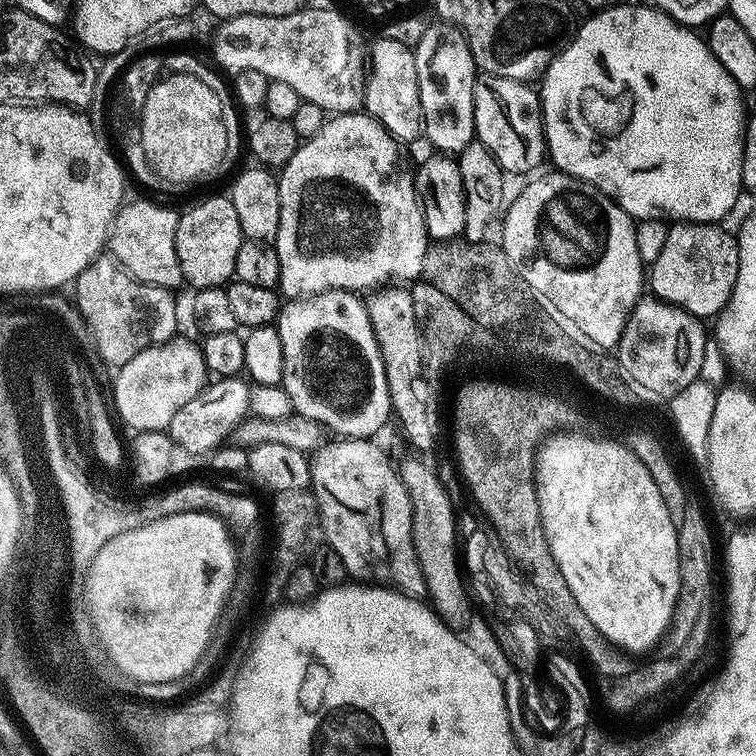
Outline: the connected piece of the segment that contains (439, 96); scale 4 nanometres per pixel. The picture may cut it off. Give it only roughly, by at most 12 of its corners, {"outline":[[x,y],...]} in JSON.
{"outline":[[455,23],[414,47],[423,135],[459,154],[473,143],[478,69]]}

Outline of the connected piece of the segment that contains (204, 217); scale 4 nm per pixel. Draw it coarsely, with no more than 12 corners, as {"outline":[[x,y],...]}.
{"outline":[[227,195],[176,222],[176,253],[192,290],[223,288],[242,243]]}

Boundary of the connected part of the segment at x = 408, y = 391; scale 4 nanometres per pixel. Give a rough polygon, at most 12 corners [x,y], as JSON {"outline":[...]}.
{"outline":[[384,286],[366,307],[392,412],[413,446],[436,444],[411,294]]}

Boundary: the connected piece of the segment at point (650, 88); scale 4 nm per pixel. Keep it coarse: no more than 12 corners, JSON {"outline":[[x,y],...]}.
{"outline":[[658,8],[539,85],[555,167],[637,221],[742,196],[742,89]]}

